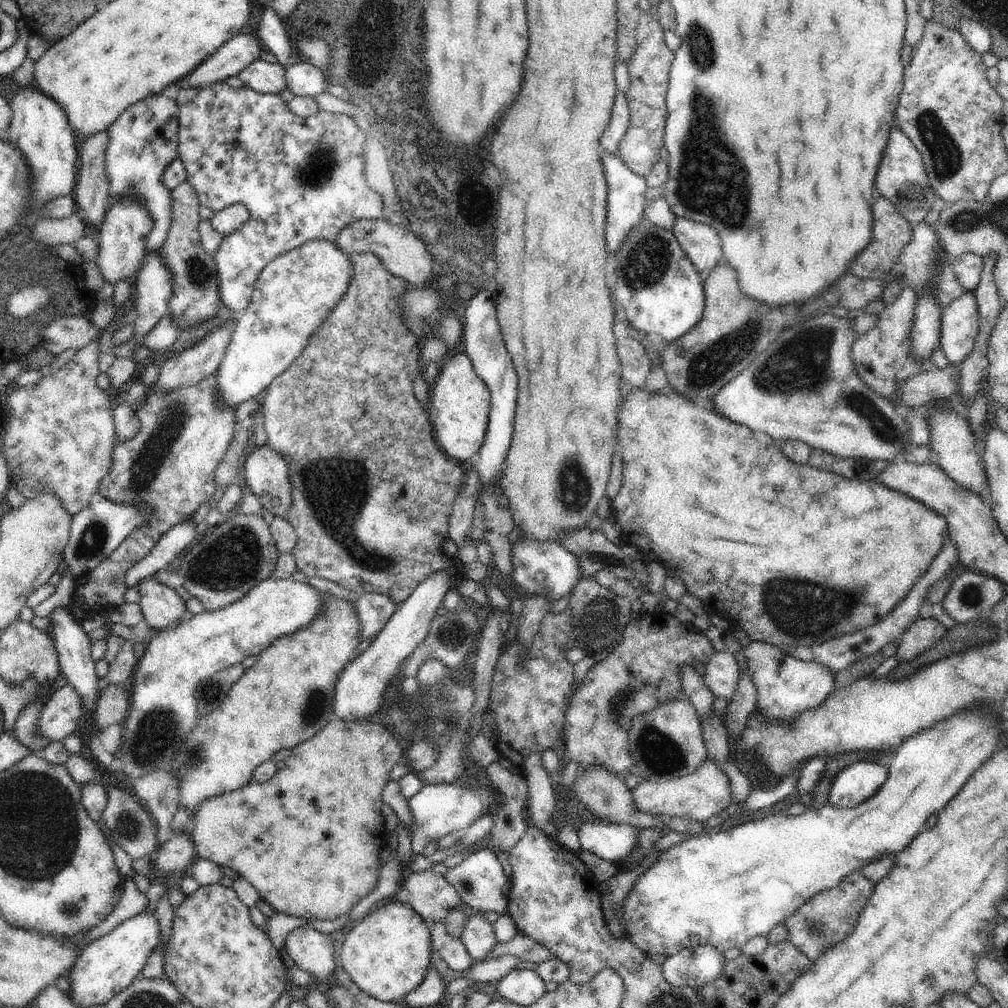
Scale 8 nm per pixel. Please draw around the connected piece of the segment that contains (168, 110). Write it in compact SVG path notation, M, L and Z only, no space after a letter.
M158 93L130 105L109 126L109 145L105 156L105 165L110 179L109 195L113 201L116 197L134 193L151 212L154 219L152 232L146 240L144 254L159 252L167 240L171 225L171 196L162 186L165 166L179 154L179 108L178 103L170 97Z

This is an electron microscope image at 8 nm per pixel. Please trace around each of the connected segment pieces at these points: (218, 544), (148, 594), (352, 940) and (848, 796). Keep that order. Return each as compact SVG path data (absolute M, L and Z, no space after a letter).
M263 512L252 515L232 513L225 517L223 523L209 528L204 535L198 537L176 560L173 569L184 578L183 587L188 591L188 594L200 600L204 611L213 613L239 601L257 584L272 576L279 556L268 517Z
M153 575L143 578L138 585L138 604L150 628L170 628L189 617L186 603L179 598L177 592L160 583Z
M389 899L353 923L346 929L345 941L340 947L340 962L362 992L382 1002L401 1002L406 995L416 990L431 967L432 934L424 920L410 905Z
M870 760L848 766L836 775L828 795L828 805L853 809L870 800L886 782L886 766L872 764Z

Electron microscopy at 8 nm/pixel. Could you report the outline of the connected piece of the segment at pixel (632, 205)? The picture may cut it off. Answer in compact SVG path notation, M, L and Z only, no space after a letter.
M616 153L604 154L604 174L608 180L608 222L606 222L606 244L608 252L614 256L622 248L627 236L644 220L645 178L633 173Z

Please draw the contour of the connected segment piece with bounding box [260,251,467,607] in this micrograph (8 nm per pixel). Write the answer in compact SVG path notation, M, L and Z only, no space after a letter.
M368 251L365 253L352 254L351 259L355 264L355 275L351 284L351 287L348 289L348 292L343 296L343 299L339 302L339 305L333 310L331 315L328 317L328 320L323 323L320 330L311 338L311 341L307 343L305 349L298 355L298 358L294 360L282 374L279 374L277 377L274 377L274 380L267 386L263 395L261 396L260 403L263 404L263 414L265 420L265 431L267 432L267 444L270 445L275 451L282 453L285 456L286 462L289 466L289 479L291 486L291 500L293 503L289 506L288 512L285 514L284 518L292 525L292 528L296 531L297 541L294 545L294 548L290 553L294 555L297 570L302 572L304 576L310 577L318 577L325 578L326 580L332 580L332 582L336 582L342 588L347 588L350 592L355 592L356 598L360 598L362 595L366 593L376 593L379 595L387 596L391 598L391 600L395 603L397 607L399 607L415 590L416 587L427 579L427 577L432 577L435 573L447 573L451 580L456 584L452 585L449 590L454 590L454 588L458 589L458 584L467 578L464 574L464 570L459 569L458 565L453 563L453 558L447 556L442 549L442 544L444 542L450 540L449 538L449 528L450 528L450 515L452 507L454 506L455 500L458 498L460 494L458 490L458 486L462 485L464 489L464 484L466 480L465 470L461 469L458 462L450 459L448 454L444 453L440 446L437 444L435 440L435 435L433 432L433 427L431 425L431 417L428 408L424 408L423 404L415 397L413 391L413 384L415 376L417 372L423 369L423 366L420 364L419 356L420 351L422 349L422 342L420 342L419 338L407 327L405 320L403 319L403 310L401 309L401 302L399 299L407 292L407 289L411 286L407 280L403 278L397 277L395 274L392 274L383 263L383 260L375 255L374 252Z

